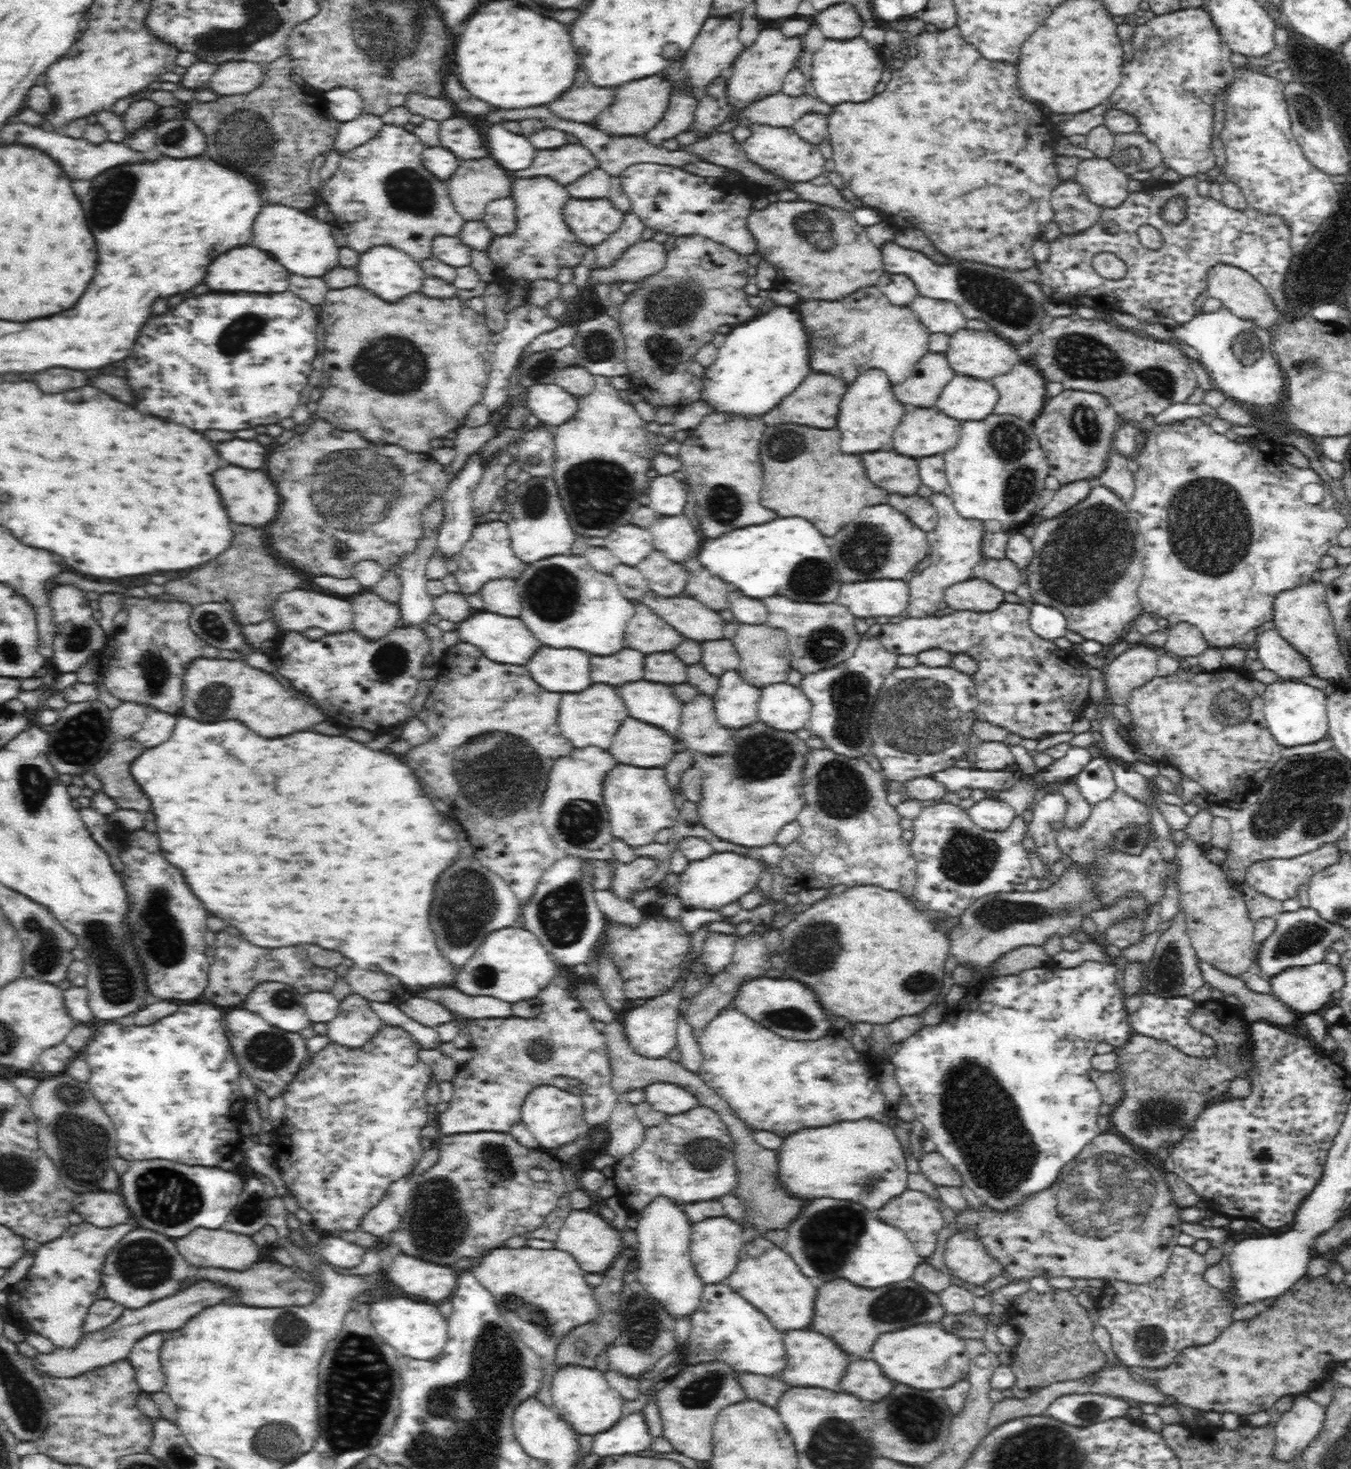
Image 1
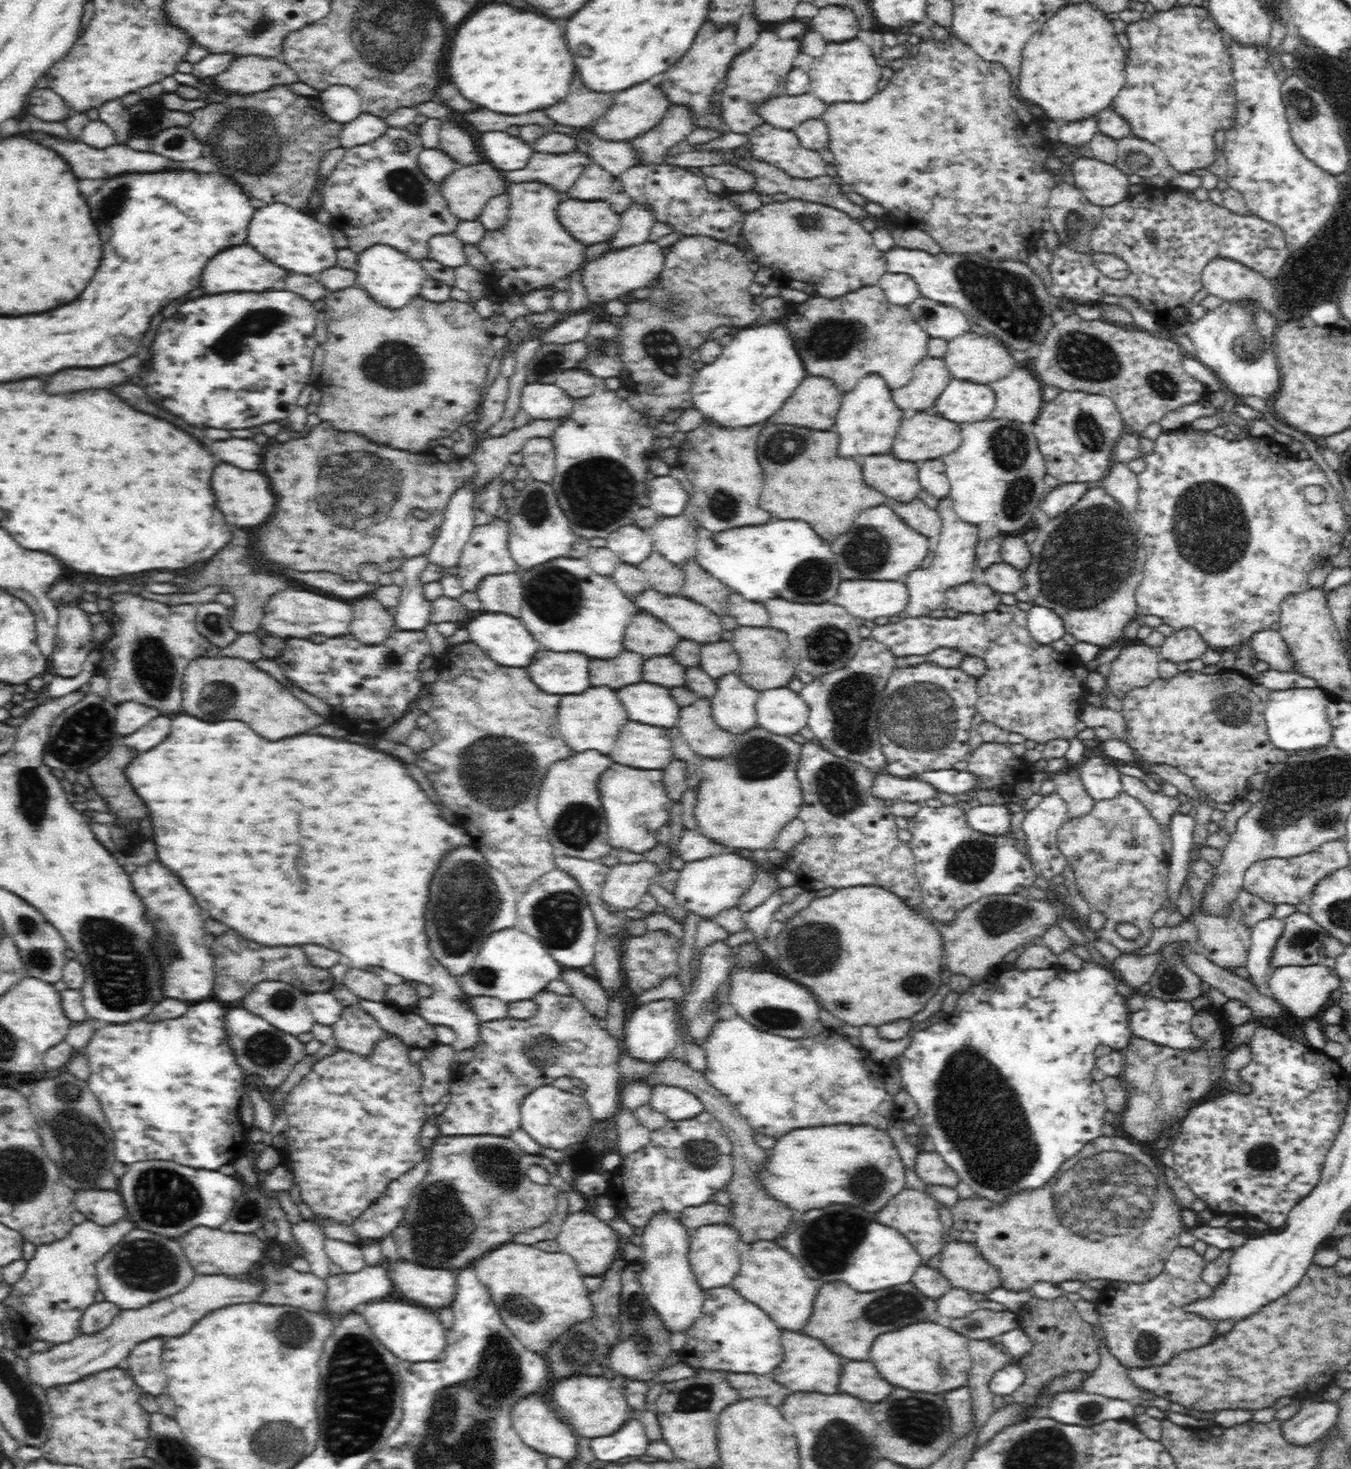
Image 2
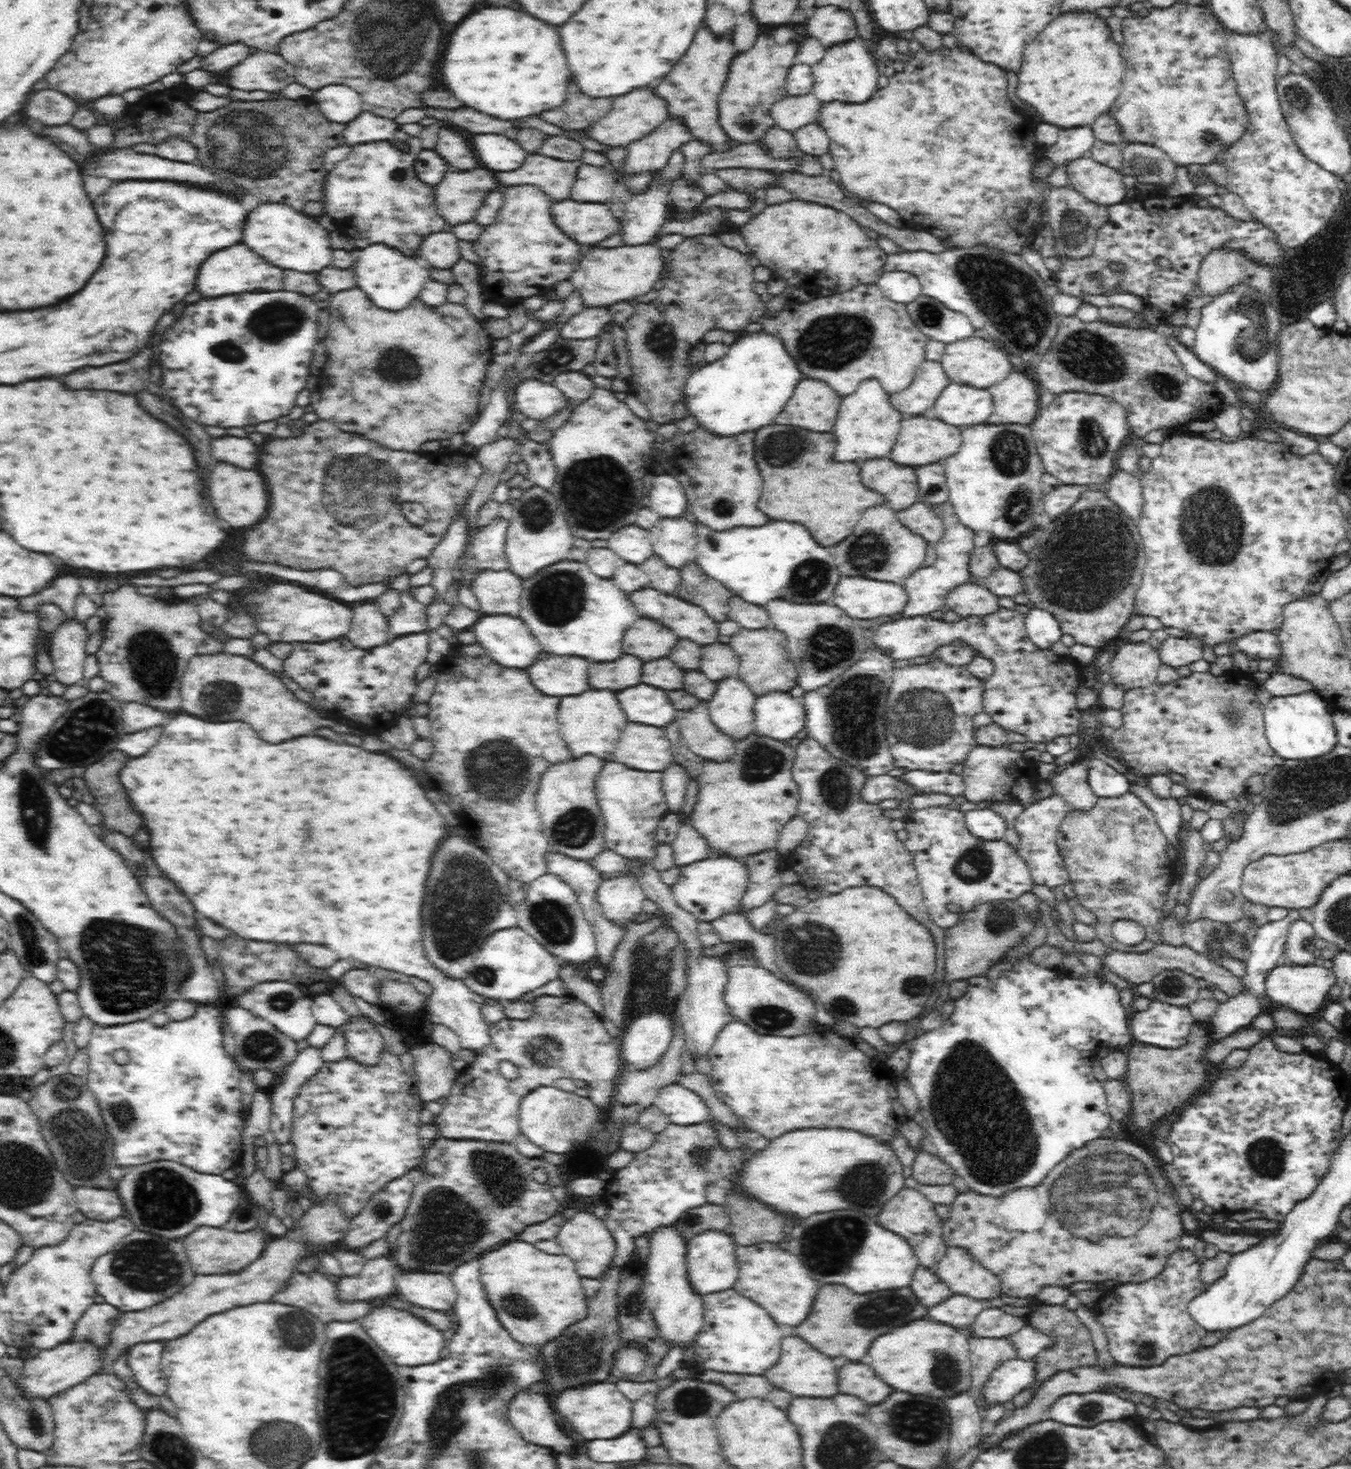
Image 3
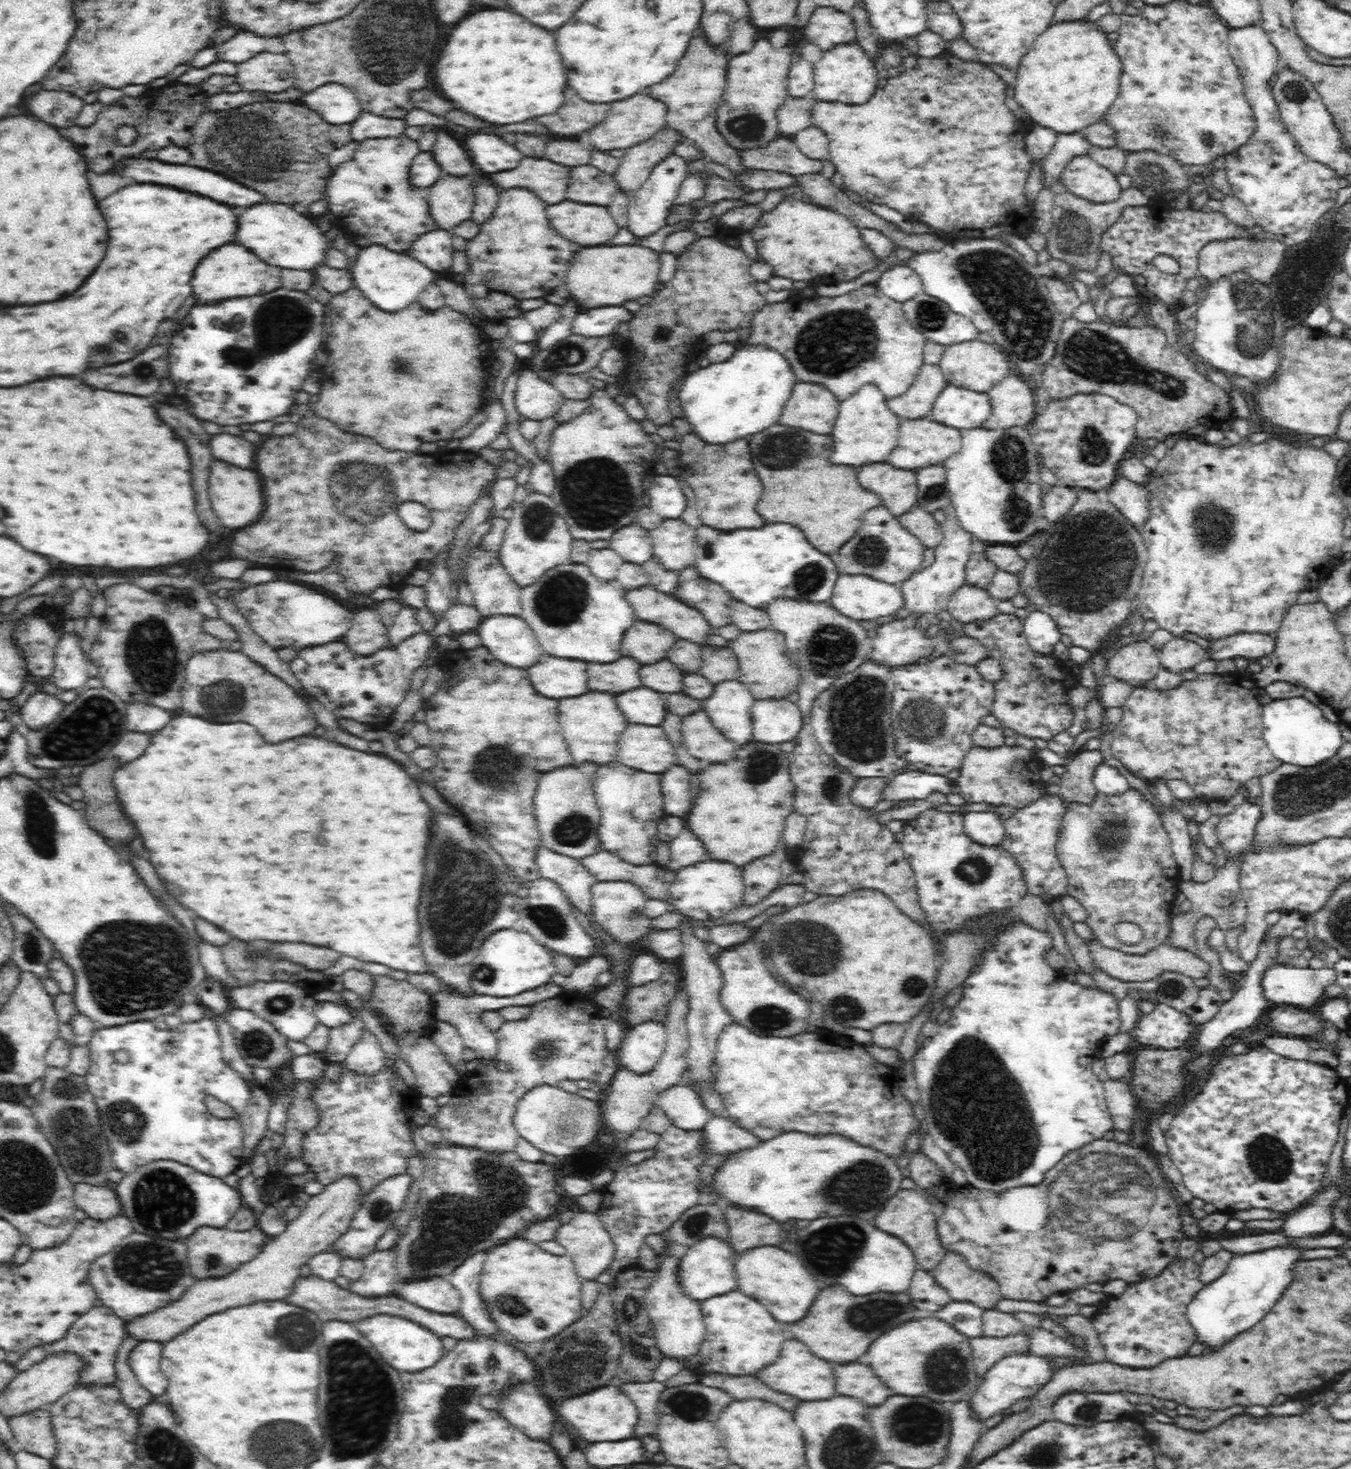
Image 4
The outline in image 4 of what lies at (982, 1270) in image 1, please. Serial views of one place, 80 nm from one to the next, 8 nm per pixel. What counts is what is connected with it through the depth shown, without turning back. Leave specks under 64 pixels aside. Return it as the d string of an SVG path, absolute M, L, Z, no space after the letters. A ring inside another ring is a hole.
M947 1251L932 1275L951 1301L958 1304L974 1305L985 1311L994 1310L1003 1299L998 1282L990 1275L970 1269L956 1253Z

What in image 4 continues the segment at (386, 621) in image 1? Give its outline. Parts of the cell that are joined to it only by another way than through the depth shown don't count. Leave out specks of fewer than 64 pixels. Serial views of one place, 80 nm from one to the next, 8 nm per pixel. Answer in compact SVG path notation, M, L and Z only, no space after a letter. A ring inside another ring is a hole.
M375 608L356 612L353 625L341 641L350 653L366 658L389 648L387 628Z

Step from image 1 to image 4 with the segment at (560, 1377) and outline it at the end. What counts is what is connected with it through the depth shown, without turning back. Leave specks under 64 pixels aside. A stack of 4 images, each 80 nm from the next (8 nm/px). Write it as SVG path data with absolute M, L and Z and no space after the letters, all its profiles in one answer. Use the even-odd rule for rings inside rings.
M605 1386L596 1389L586 1398L570 1398L558 1410L558 1416L566 1420L568 1426L576 1428L576 1434L586 1442L620 1442L634 1438L641 1415L638 1407L618 1387Z

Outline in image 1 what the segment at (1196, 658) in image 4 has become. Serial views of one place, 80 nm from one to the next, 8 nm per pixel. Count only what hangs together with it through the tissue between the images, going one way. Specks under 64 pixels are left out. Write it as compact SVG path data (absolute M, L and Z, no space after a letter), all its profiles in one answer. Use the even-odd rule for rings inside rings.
M1190 624L1170 628L1166 639L1166 643L1157 650L1171 658L1198 657L1210 647L1200 630Z

